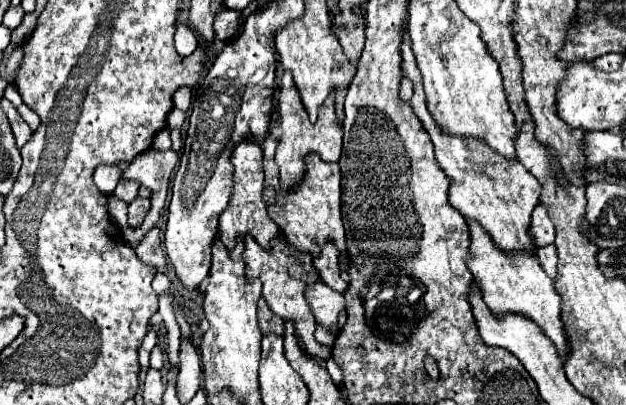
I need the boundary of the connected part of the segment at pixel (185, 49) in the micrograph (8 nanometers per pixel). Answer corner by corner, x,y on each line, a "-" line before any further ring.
178,25
176,35
174,35
174,43
176,43
176,51
180,55
192,55
198,47
198,39
196,39
194,31
186,25

